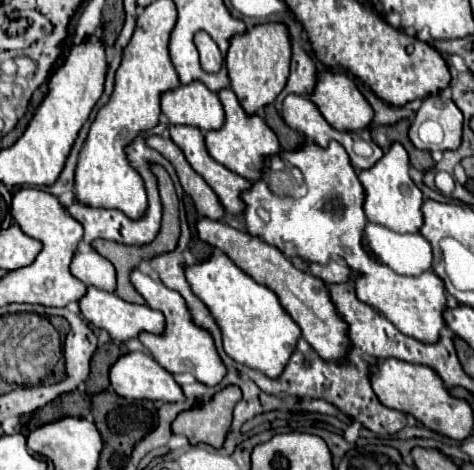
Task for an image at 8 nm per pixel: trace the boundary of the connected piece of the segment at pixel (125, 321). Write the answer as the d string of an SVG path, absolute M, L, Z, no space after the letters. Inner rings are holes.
M88 286L86 294L80 298L78 304L80 304L80 314L96 328L108 330L108 334L116 342L126 342L128 338L136 338L142 330L146 330L146 332L162 332L164 330L164 316L158 310L152 310L152 308L140 306L140 304L130 304L130 302L118 298L114 292L106 292L106 290Z

